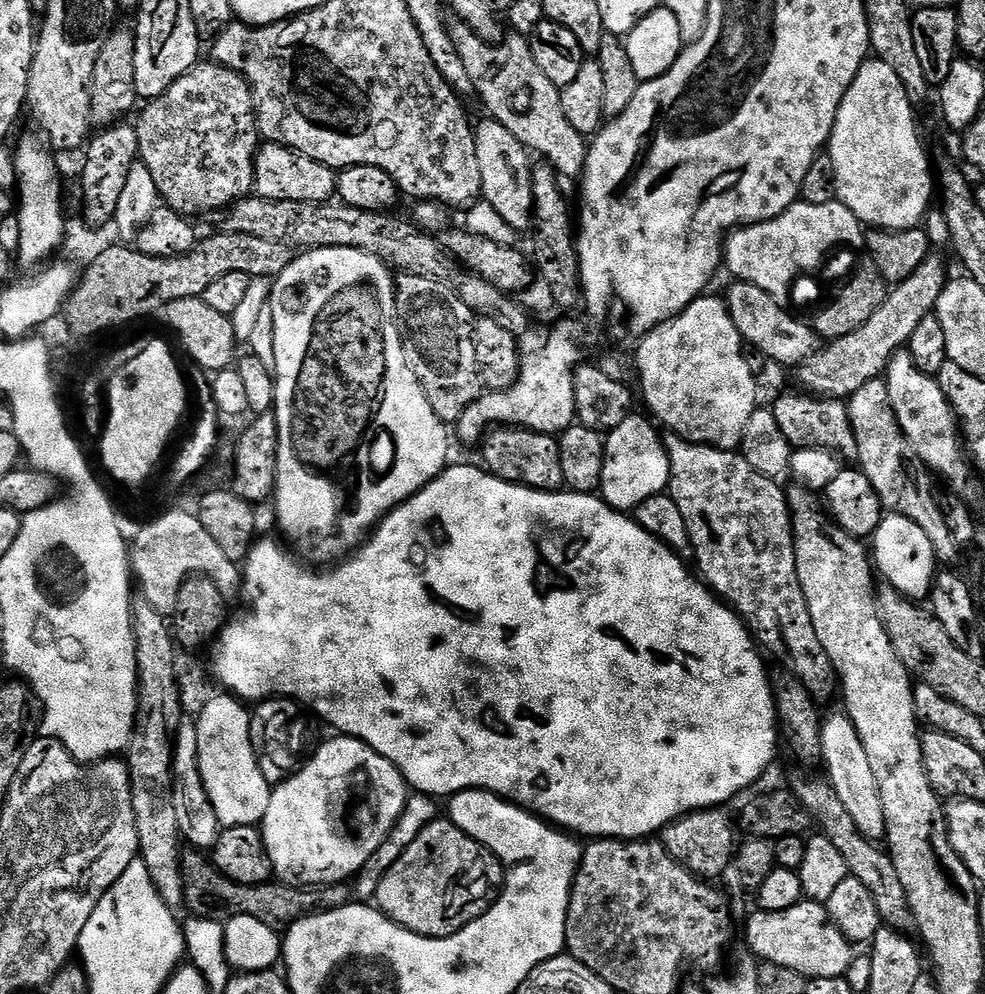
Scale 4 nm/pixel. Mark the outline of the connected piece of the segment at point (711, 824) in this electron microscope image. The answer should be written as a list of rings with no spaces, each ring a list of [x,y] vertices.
[[[723,807],[701,808],[699,812],[690,812],[686,816],[667,824],[662,833],[662,843],[680,865],[690,870],[705,882],[712,882],[723,877],[727,868],[733,867],[738,847],[736,840],[737,825],[732,816]]]

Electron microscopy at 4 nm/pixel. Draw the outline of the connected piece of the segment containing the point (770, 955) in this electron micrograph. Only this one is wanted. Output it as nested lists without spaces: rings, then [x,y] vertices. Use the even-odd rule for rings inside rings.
[[[805,898],[798,906],[790,906],[790,910],[753,912],[748,920],[748,944],[752,947],[753,957],[798,970],[798,974],[809,978],[847,976],[854,959],[854,945],[834,924],[823,903]]]

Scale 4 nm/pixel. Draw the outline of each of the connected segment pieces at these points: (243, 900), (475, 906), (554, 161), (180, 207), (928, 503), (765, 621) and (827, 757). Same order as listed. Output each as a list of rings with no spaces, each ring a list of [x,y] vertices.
[[[188,850],[181,855],[180,869],[184,875],[184,903],[193,917],[221,922],[233,920],[235,916],[258,918],[266,926],[277,930],[291,928],[293,922],[314,912],[329,912],[346,906],[353,899],[354,892],[347,883],[329,884],[327,886],[309,886],[297,888],[283,882],[269,882],[246,886],[226,878],[217,870],[211,859],[203,851]]]
[[[447,818],[431,820],[378,882],[375,907],[419,936],[446,938],[474,922],[500,897],[506,869],[500,859]]]
[[[463,22],[453,23],[450,31],[462,64],[472,79],[475,95],[480,95],[488,111],[485,113],[502,122],[502,126],[506,126],[506,130],[510,130],[510,134],[514,134],[529,153],[536,155],[537,152],[561,177],[579,177],[586,166],[589,141],[570,126],[562,110],[560,89],[546,78],[546,74],[542,74],[538,62],[534,62],[529,37],[508,34],[504,44],[492,44],[496,42],[489,42]]]
[[[198,62],[186,74],[182,74],[182,78],[175,80],[170,86],[170,90],[166,90],[166,94],[147,101],[143,105],[144,109],[142,109],[143,107],[139,109],[139,112],[141,111],[140,117],[134,120],[140,146],[139,159],[150,170],[150,174],[154,174],[154,182],[160,191],[161,201],[167,207],[173,208],[175,212],[183,212],[189,218],[195,217],[195,212],[212,212],[215,208],[220,208],[219,210],[227,209],[236,201],[244,199],[245,196],[253,195],[256,186],[256,154],[262,144],[260,127],[256,124],[256,98],[246,77],[221,64],[215,62],[204,63]]]
[[[887,379],[871,380],[862,386],[847,401],[848,413],[852,419],[852,429],[856,435],[856,455],[860,471],[874,482],[878,490],[882,506],[893,516],[910,518],[910,522],[918,522],[930,538],[930,546],[934,546],[937,565],[952,566],[962,549],[954,542],[946,518],[940,509],[937,489],[932,489],[934,476],[918,458],[918,454],[910,446],[906,434],[900,429],[894,406],[890,400]]]
[[[668,434],[663,437],[664,448],[670,462],[668,495],[678,502],[682,518],[690,530],[692,552],[696,556],[695,567],[705,584],[748,625],[757,645],[769,648],[783,667],[804,683],[806,690],[817,702],[825,702],[837,695],[838,680],[832,671],[832,663],[814,634],[814,622],[810,622],[810,610],[806,606],[806,594],[798,582],[798,562],[792,533],[792,511],[788,508],[785,489],[777,481],[766,478],[746,462],[739,451],[712,448],[709,444],[692,444],[681,436]]]
[[[837,710],[823,719],[822,744],[823,765],[828,766],[828,781],[833,790],[846,807],[858,830],[864,837],[873,842],[881,841],[886,835],[885,811],[882,810],[881,795],[878,794],[878,784],[875,781],[874,770],[871,769],[870,758],[862,740],[854,728],[854,724],[847,713]]]

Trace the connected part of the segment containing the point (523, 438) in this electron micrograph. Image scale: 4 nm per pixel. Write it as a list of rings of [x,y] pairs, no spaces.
[[[500,426],[485,435],[483,448],[483,467],[500,480],[520,484],[523,488],[536,488],[539,492],[558,492],[565,487],[560,442],[555,435],[532,432],[528,428]]]

